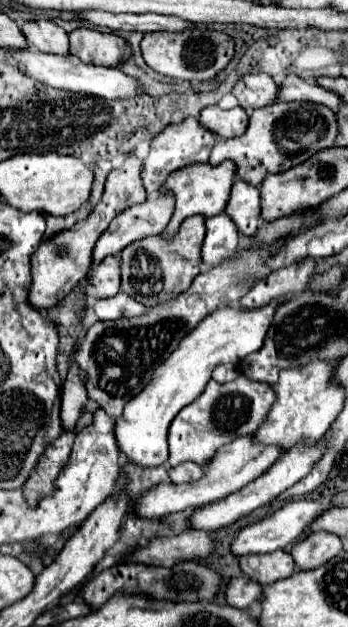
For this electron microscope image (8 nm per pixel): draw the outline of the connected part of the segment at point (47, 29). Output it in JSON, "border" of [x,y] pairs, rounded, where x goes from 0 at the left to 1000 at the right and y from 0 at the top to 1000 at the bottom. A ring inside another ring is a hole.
{"border":[[[106,32],[106,35],[72,35],[66,38],[66,54],[89,73],[101,73],[112,83],[147,83],[147,86],[175,86],[193,89],[198,83],[198,54],[152,38],[147,32]],[[112,70],[147,70],[147,77],[112,73]]]}

